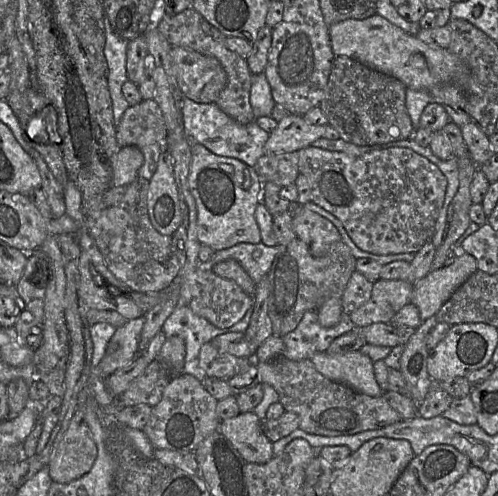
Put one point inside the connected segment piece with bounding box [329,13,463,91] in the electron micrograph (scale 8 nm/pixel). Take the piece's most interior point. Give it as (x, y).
(375, 42)

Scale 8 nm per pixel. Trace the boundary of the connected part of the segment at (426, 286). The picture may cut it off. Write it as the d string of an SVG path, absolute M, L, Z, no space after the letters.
M464 252L449 266L431 271L415 282L410 302L418 308L421 321L436 315L451 295L477 270L476 259Z

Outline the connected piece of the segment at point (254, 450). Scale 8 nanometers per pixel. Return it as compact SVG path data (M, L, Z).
M255 412L239 413L220 423L219 431L240 452L246 462L264 464L271 460L273 443L262 430L262 420Z

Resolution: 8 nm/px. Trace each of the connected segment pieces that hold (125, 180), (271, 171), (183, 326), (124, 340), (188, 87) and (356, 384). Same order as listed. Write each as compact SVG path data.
M125 146L114 156L111 187L128 186L139 175L138 172L144 163L144 155L135 146Z
M299 152L264 154L255 170L263 182L273 182L280 188L295 184L299 176Z
M178 304L163 324L166 338L181 336L185 340L186 356L182 373L190 374L201 382L208 376L199 366L199 353L203 344L217 336L231 332L245 333L252 317L250 308L244 317L229 328L218 328L196 315L189 307Z
M144 316L127 320L117 327L110 338L105 354L94 368L94 376L106 378L123 368L139 354L138 344L145 323Z
M172 46L170 56L183 95L197 103L216 103L227 84L227 74L219 60L178 46Z
M358 351L343 354L318 352L310 359L319 373L371 397L383 395L375 379L372 360Z

